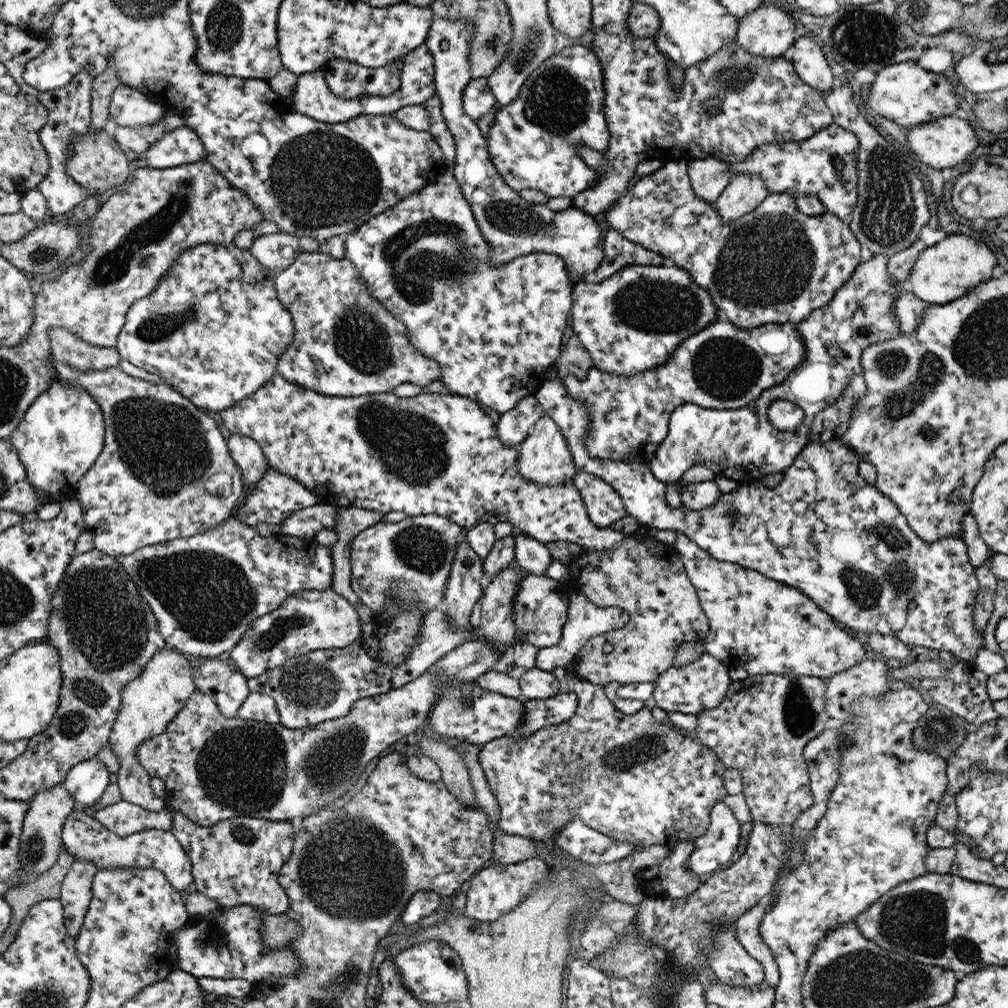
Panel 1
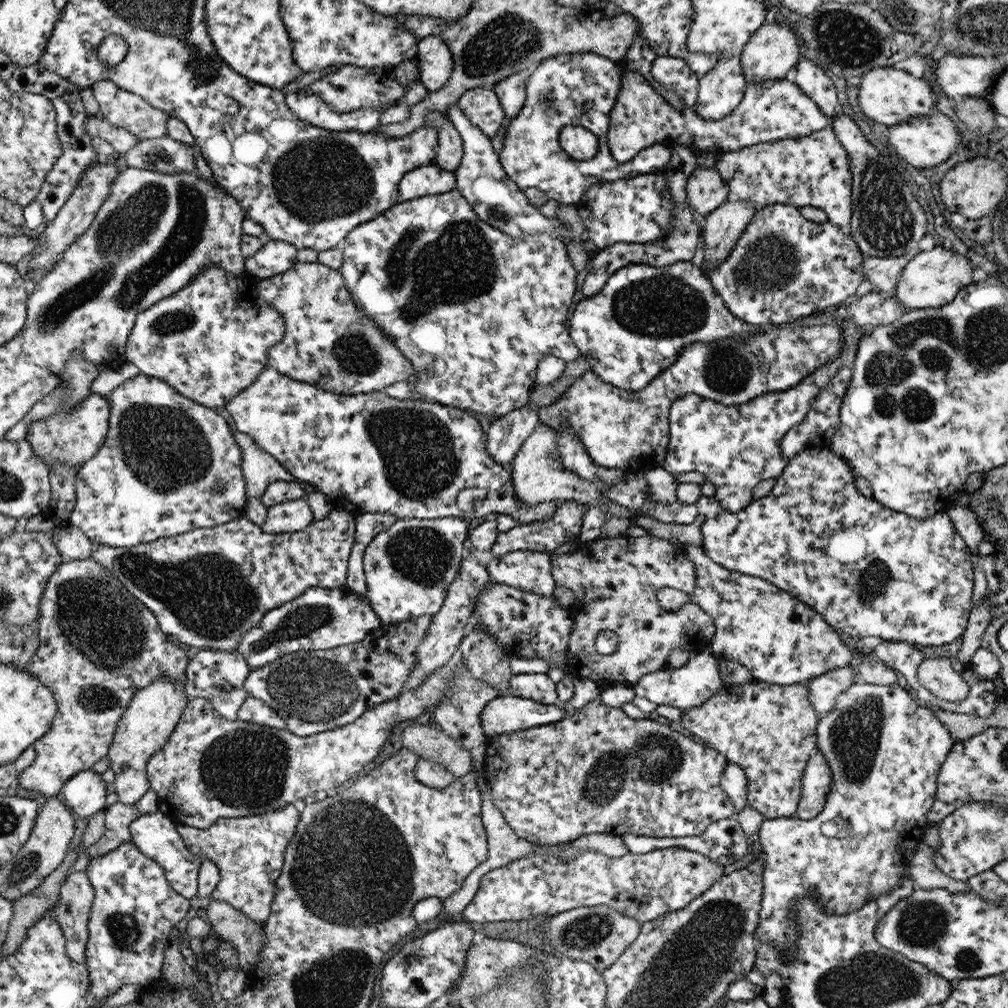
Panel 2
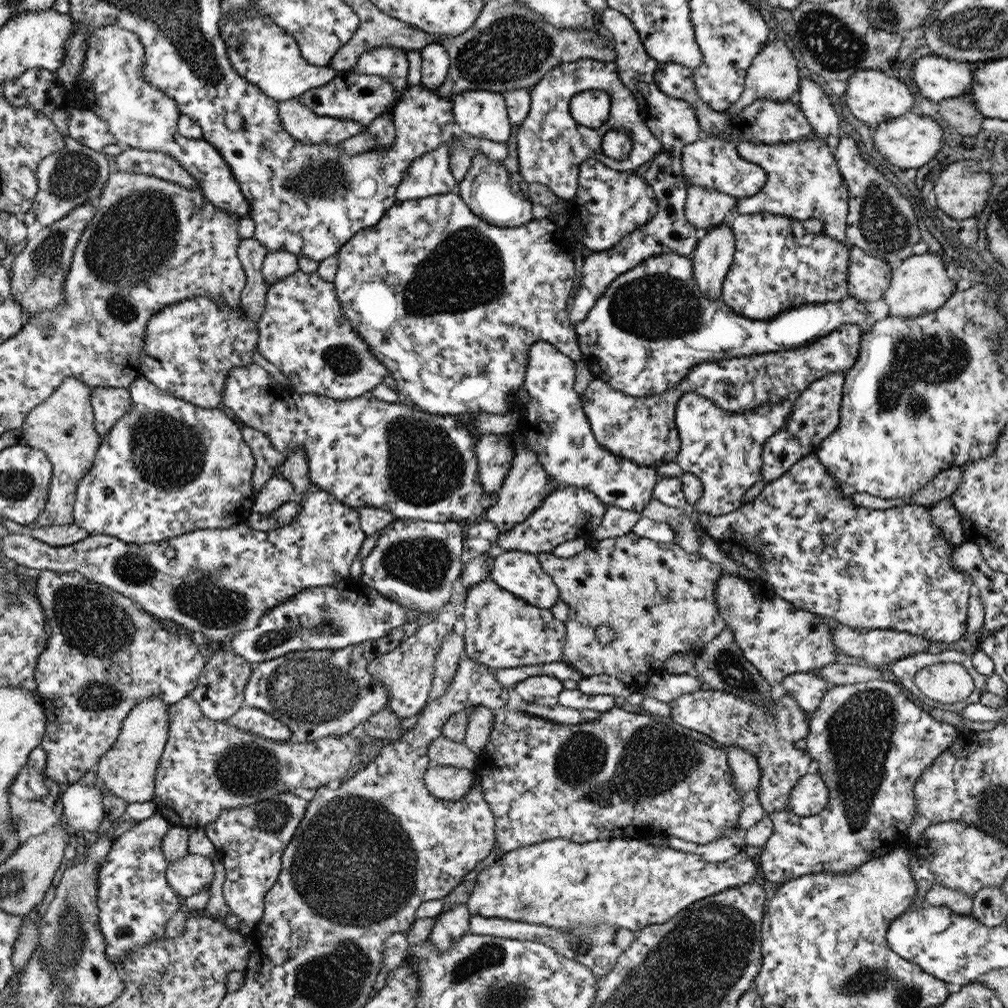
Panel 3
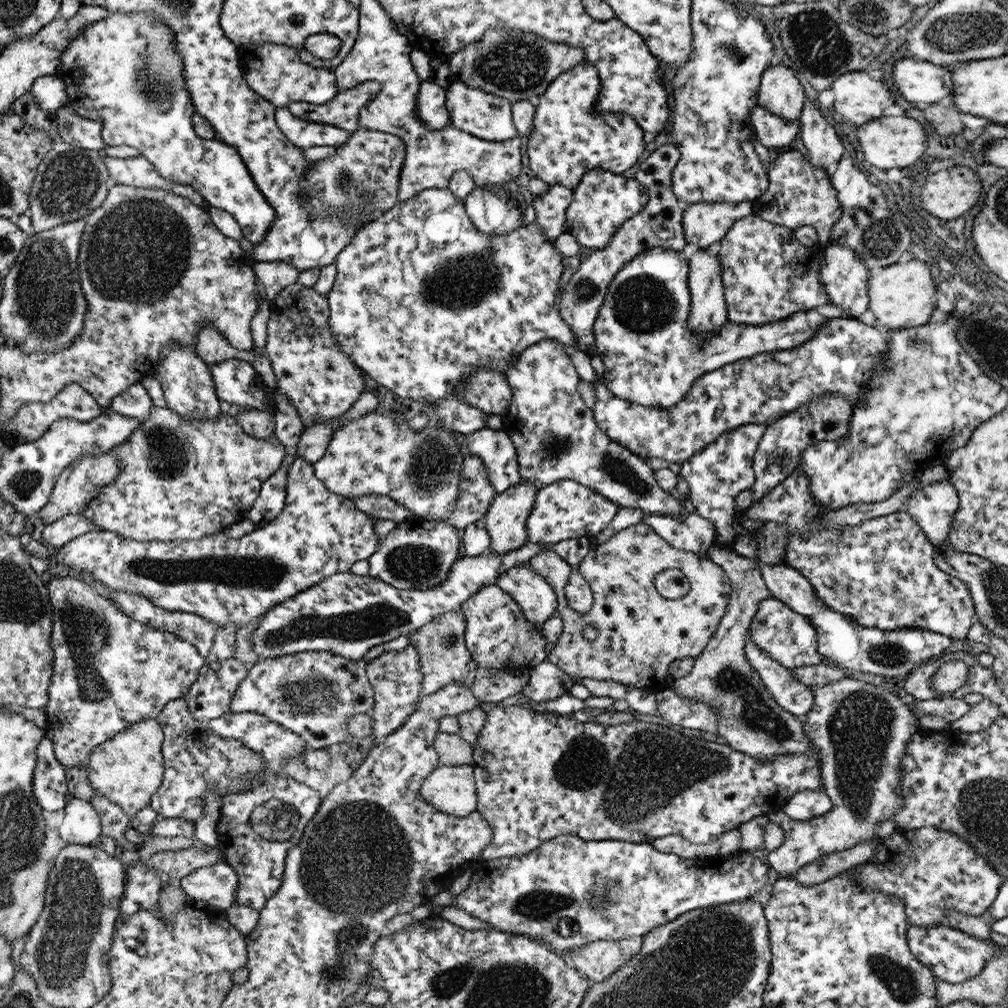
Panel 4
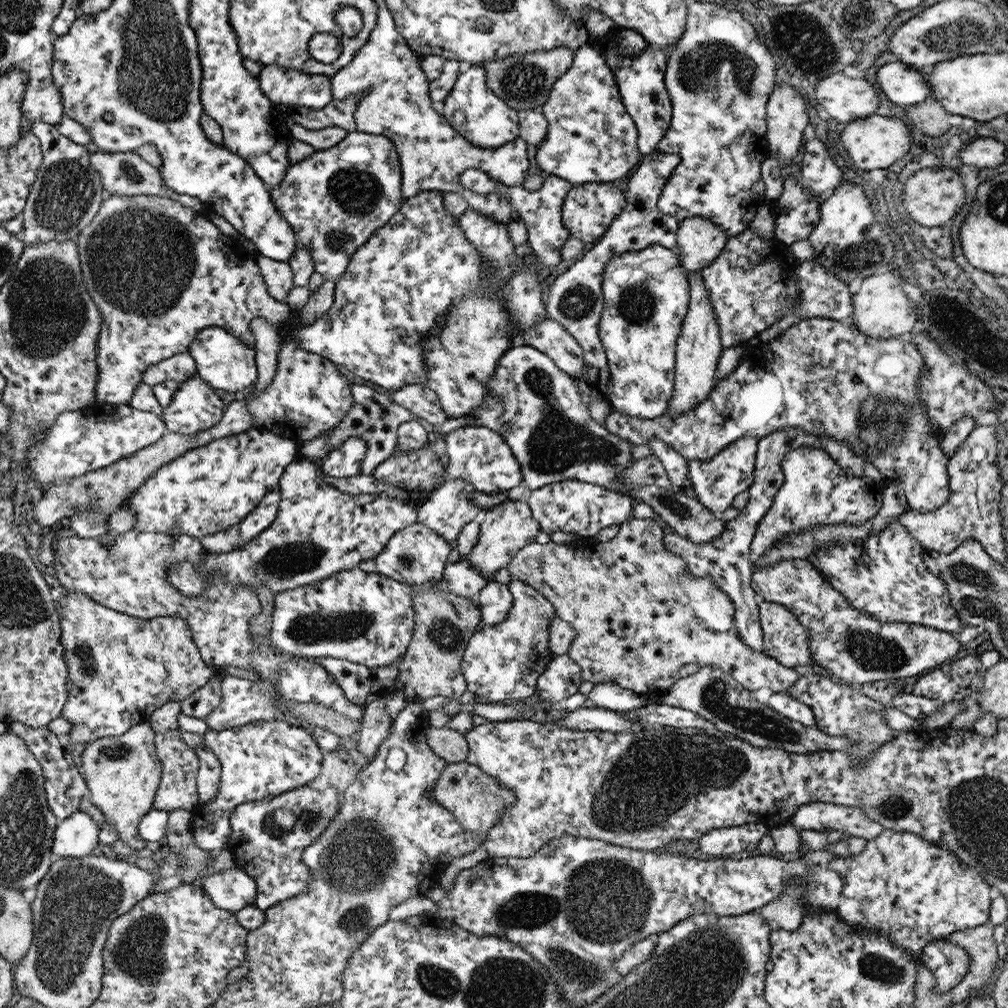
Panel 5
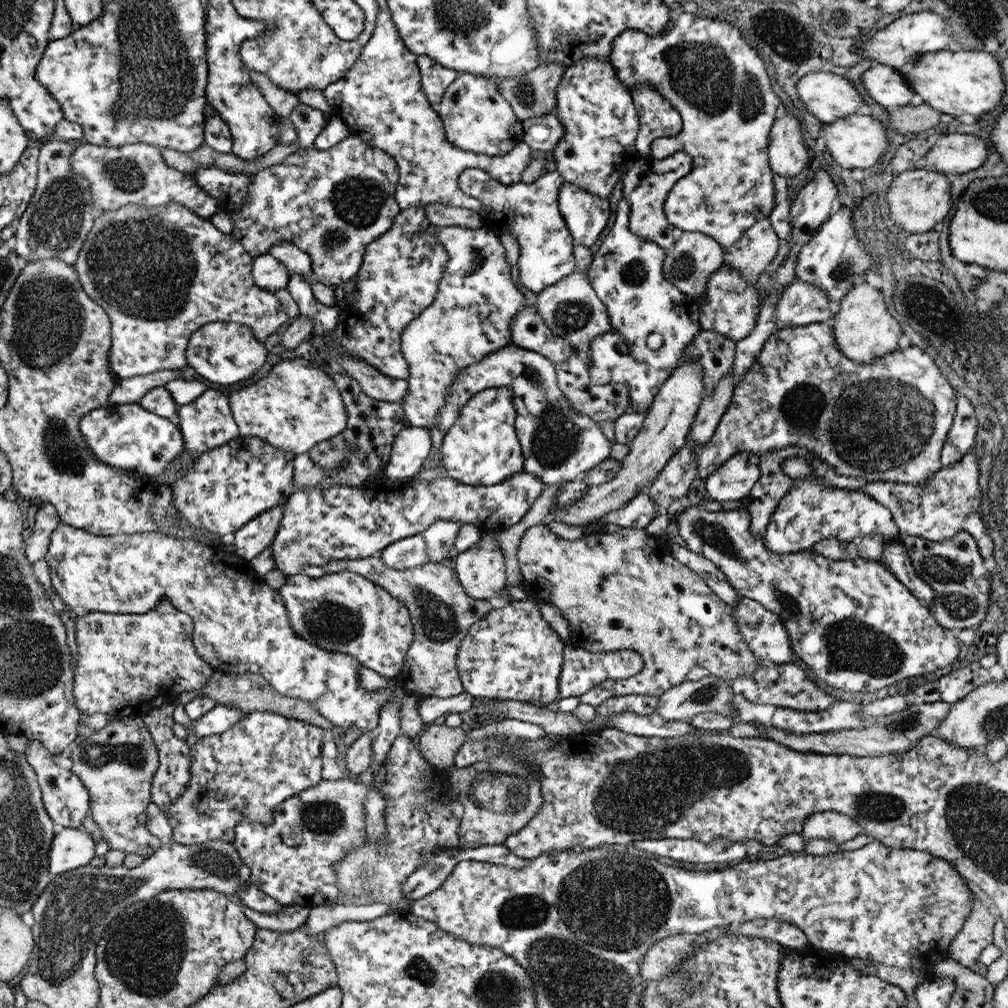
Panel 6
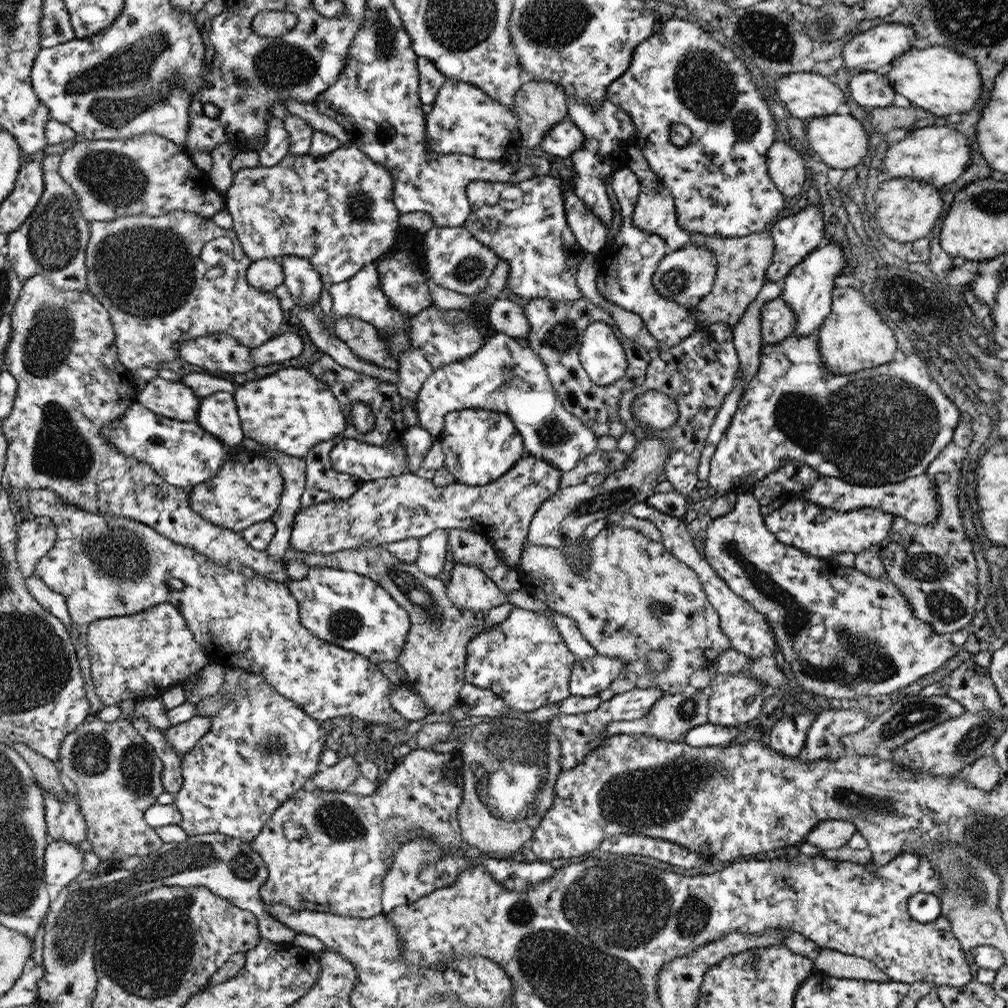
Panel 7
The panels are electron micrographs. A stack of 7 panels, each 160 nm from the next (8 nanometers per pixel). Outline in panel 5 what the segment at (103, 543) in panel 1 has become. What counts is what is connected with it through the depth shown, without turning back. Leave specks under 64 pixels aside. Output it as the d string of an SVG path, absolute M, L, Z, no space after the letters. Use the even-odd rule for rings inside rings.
M256 429L213 439L208 445L188 450L180 458L156 469L130 498L126 498L125 504L129 504L134 512L132 529L167 535L171 530L179 530L180 535L198 539L207 539L215 533L229 533L230 528L242 524L248 513L272 490L279 490L282 473L286 472L299 454L300 446L294 441L282 438L278 433L260 432Z

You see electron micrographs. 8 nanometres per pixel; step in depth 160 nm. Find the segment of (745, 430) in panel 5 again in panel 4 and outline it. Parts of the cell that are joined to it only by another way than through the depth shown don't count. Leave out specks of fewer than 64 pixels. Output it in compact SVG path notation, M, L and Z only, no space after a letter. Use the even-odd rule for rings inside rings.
M837 317L829 319L829 321L819 330L815 336L809 338L804 344L800 346L795 346L788 350L775 350L774 352L764 352L762 354L755 354L751 358L743 358L736 362L731 362L726 366L718 368L718 370L713 370L702 374L695 381L694 384L690 387L690 390L684 395L684 398L680 399L680 402L674 404L674 406L660 407L655 406L644 406L637 402L629 401L628 399L621 399L617 397L616 394L612 394L607 386L604 386L604 383L601 380L596 380L593 382L594 390L596 393L596 404L593 406L594 416L596 423L599 424L599 427L602 428L608 436L611 436L612 440L622 444L622 446L627 447L628 450L634 455L640 456L640 458L646 460L648 457L660 458L668 463L678 463L683 464L685 461L688 461L690 456L702 452L706 448L706 444L710 442L717 442L720 438L720 434L724 432L732 432L734 428L738 426L744 426L744 423L766 423L770 424L771 422L776 422L780 418L784 418L787 414L794 412L801 408L802 405L807 405L807 402L810 399L813 399L817 396L827 395L828 393L840 393L843 394L853 406L869 391L869 382L873 377L873 374L878 369L883 369L885 362L885 354L887 353L887 340L882 337L882 332L877 330L875 327L866 325L862 323L859 318L848 318L848 317ZM949 480L936 481L912 493L907 501L908 514L915 518L928 540L940 546L952 530L959 496Z

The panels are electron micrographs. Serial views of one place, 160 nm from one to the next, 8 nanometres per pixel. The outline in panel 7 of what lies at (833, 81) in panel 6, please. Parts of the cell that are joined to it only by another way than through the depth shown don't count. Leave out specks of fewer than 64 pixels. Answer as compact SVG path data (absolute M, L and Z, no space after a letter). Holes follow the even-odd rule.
M812 71L783 74L775 86L786 110L802 120L836 114L846 104L844 92L836 84Z

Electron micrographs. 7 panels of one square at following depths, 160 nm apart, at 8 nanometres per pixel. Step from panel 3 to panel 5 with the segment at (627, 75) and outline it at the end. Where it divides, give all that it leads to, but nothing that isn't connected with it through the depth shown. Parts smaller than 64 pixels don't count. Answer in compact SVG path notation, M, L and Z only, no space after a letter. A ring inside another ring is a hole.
M660 150L644 155L636 172L631 174L630 179L623 185L627 194L627 205L623 212L612 221L606 236L596 243L587 254L584 254L581 260L576 261L568 270L558 275L555 282L550 285L547 298L548 316L562 325L579 342L583 350L587 370L576 380L578 381L577 385L580 386L583 401L588 407L590 396L600 400L609 400L607 386L611 372L608 369L604 348L598 337L598 324L602 320L604 305L603 273L605 266L609 260L612 260L614 254L642 250L652 244L675 250L680 222L675 216L664 214L659 209L658 199L680 159L678 155L662 153Z

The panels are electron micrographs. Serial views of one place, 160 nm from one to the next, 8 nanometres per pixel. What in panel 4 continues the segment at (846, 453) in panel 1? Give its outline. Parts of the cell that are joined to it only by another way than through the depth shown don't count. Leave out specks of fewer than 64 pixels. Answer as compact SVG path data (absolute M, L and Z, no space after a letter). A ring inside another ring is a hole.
M796 467L779 486L770 489L760 501L748 507L743 516L760 520L762 529L755 533L758 537L766 534L770 522L787 526L789 535L785 544L784 565L796 569L812 585L815 595L832 610L852 617L860 626L880 630L904 628L926 629L948 638L966 639L967 632L975 621L973 600L968 587L952 575L936 568L933 545L926 533L918 526L908 511L896 511L874 517L859 525L843 529L830 527L819 529L813 522L822 517L823 506L812 498L808 490L808 477L800 467Z

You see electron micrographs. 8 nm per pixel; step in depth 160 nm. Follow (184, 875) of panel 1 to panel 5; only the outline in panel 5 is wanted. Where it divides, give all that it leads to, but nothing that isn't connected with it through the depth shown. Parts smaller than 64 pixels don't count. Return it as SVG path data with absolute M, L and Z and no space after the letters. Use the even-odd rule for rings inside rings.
M237 867L203 878L199 885L212 898L216 907L238 913L242 908L256 904L256 886L252 875Z

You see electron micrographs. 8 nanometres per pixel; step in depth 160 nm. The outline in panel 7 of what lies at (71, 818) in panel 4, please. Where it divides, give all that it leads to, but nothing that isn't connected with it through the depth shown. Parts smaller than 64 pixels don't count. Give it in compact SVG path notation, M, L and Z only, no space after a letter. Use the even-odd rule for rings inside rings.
M53 840L45 853L45 879L56 889L65 887L84 874L84 859L77 844Z

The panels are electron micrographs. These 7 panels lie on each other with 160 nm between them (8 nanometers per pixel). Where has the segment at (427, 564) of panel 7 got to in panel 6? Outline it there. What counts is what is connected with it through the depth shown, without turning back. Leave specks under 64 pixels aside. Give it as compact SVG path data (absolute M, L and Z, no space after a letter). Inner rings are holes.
M439 520L424 530L430 562L441 563L448 556L461 525L454 521Z

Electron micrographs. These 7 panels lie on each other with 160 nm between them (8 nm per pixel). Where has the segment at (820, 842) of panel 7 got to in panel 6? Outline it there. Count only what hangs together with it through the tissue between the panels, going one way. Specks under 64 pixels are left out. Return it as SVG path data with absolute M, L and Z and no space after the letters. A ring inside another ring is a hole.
M827 810L809 814L799 835L804 840L823 838L828 841L829 838L834 838L835 842L841 845L863 832L860 823L852 817L835 810Z

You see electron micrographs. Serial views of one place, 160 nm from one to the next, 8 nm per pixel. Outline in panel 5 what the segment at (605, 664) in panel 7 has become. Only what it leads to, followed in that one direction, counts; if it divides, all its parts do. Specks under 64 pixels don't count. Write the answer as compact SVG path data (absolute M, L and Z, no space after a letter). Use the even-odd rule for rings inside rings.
M566 654L555 655L538 677L536 698L559 702L578 692L583 682L581 668Z

